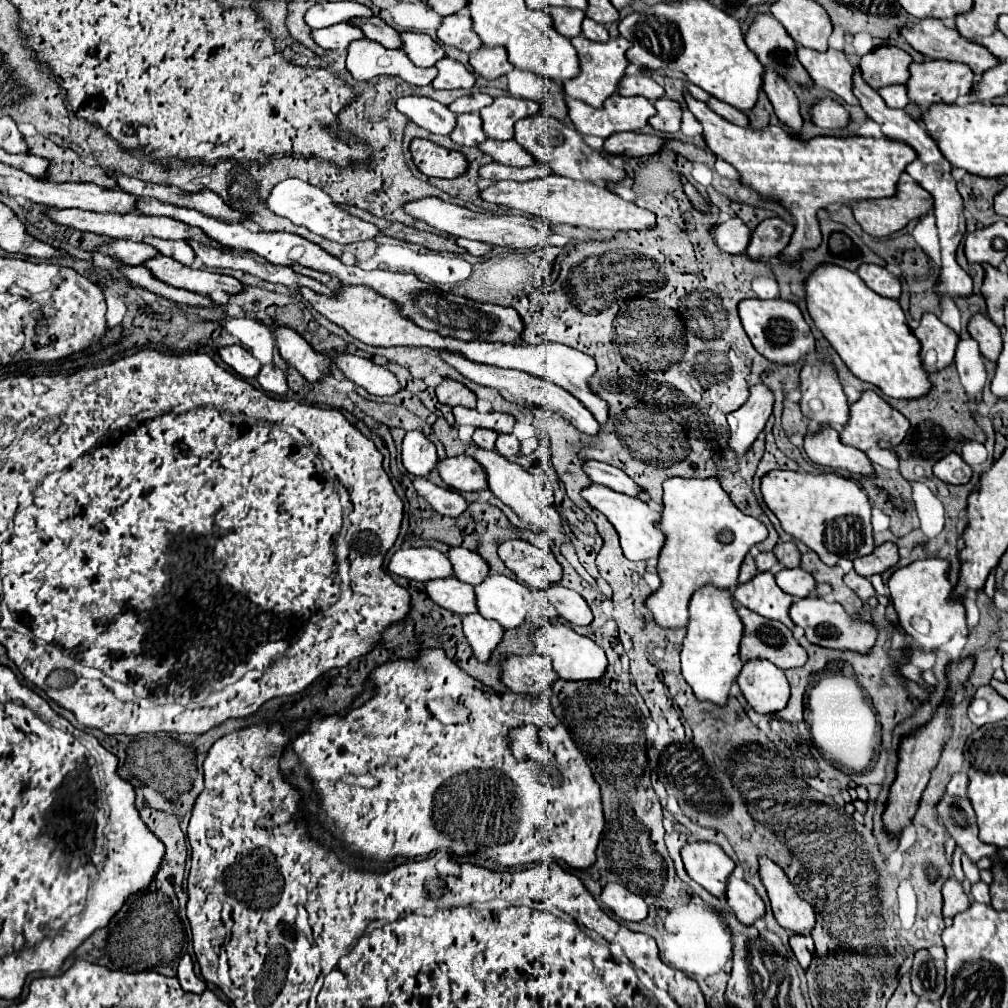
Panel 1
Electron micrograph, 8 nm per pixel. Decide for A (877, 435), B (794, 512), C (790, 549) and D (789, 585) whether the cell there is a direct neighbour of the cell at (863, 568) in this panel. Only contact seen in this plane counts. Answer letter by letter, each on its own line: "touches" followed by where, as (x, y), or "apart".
A: apart
B: touches (865, 555)
C: apart
D: apart

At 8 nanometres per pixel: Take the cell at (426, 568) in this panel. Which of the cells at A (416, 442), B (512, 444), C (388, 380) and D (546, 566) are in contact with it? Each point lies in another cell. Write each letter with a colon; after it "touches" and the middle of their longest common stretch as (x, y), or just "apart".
A: apart
B: apart
C: apart
D: apart

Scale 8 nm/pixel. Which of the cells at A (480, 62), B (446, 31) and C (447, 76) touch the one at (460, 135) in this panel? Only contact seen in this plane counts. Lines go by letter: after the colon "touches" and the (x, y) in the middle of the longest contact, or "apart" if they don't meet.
A: apart
B: apart
C: apart

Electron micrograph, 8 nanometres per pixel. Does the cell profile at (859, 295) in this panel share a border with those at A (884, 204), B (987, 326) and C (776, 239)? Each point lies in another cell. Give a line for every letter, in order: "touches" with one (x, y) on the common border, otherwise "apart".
A: apart
B: apart
C: apart

